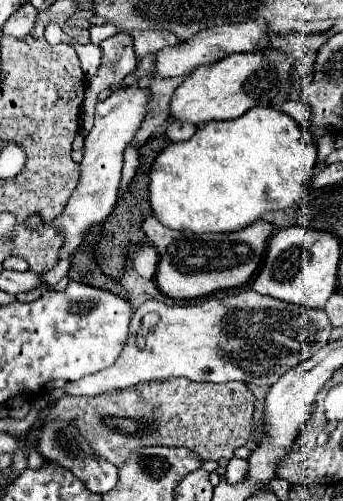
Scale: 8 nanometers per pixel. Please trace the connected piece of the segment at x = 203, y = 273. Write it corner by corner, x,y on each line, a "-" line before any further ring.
147,217
143,221
143,231
149,243
159,253
157,265
157,287
173,297
173,299
197,299
205,297
213,291
231,289
245,285
255,269
261,263
263,253
267,251
267,243
275,231
275,227
267,221
255,221
239,231
231,233
187,233
175,231
159,223
155,217

